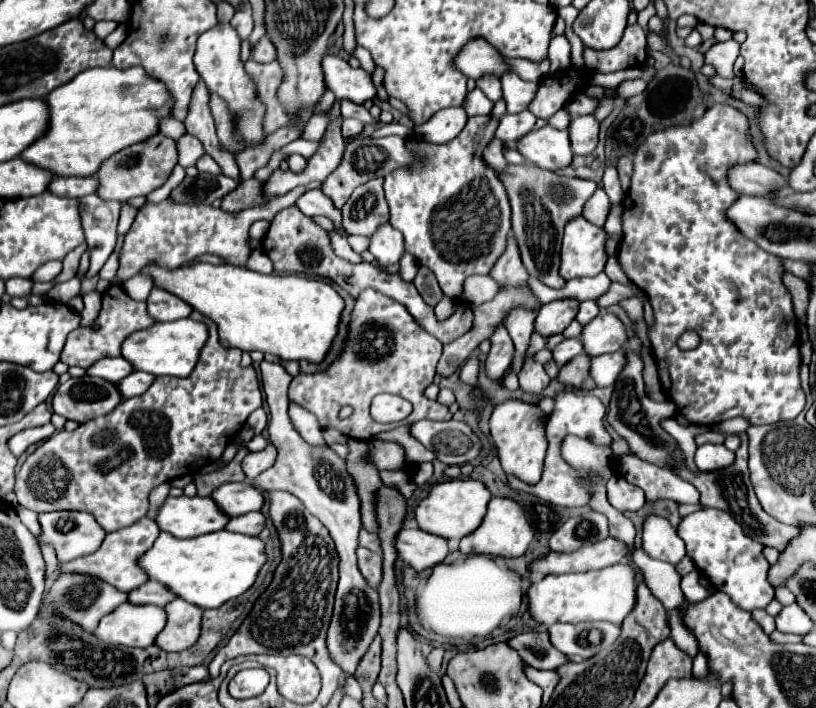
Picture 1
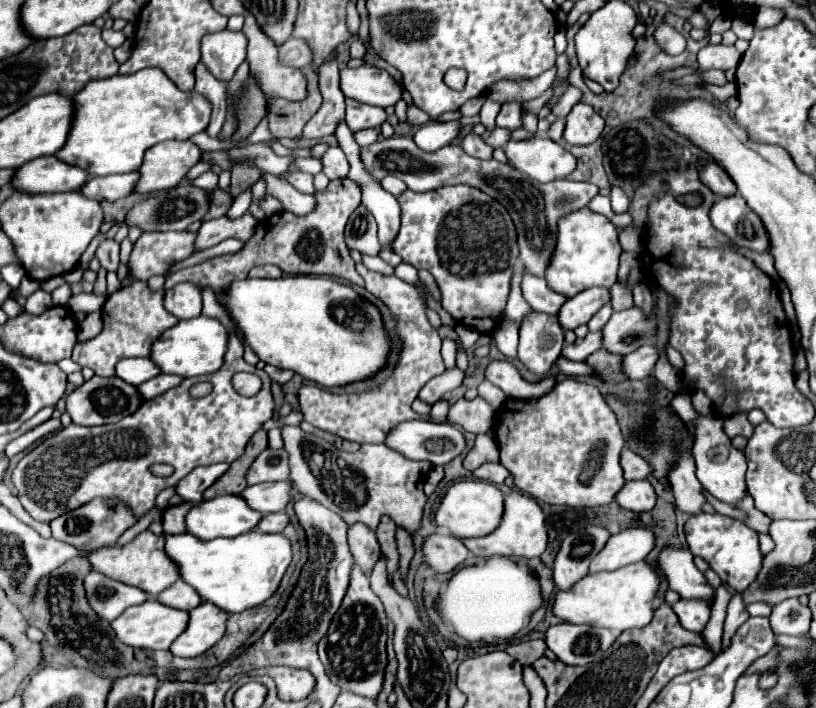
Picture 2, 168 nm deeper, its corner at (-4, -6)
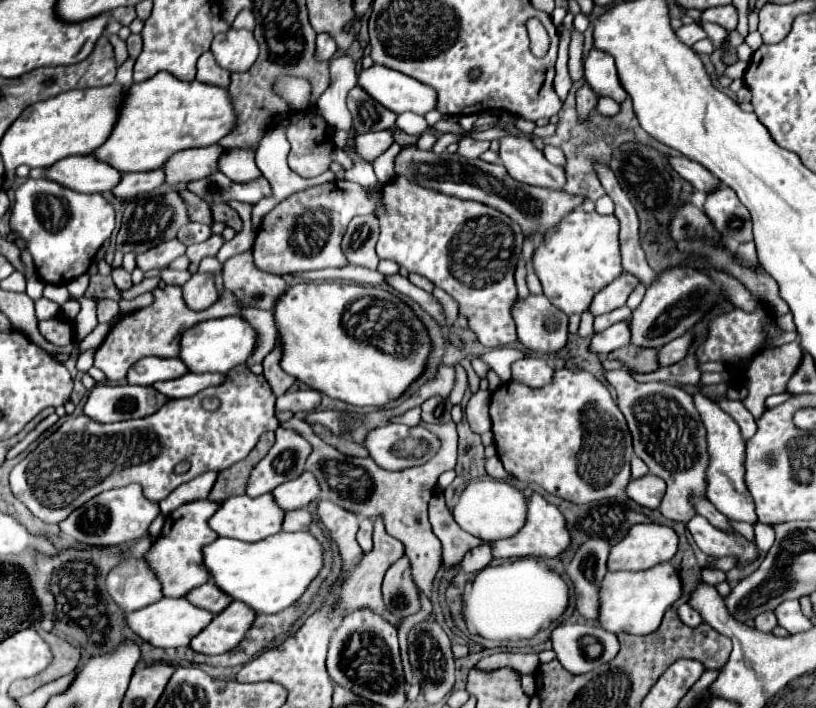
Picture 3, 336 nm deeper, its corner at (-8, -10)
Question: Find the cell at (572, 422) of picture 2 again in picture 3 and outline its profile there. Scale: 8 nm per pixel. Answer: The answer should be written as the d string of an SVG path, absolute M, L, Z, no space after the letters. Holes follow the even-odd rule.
M556 369L552 385L546 385L542 389L530 389L526 385L508 381L492 393L490 417L496 451L504 469L520 481L540 485L550 495L582 505L600 499L612 499L620 491L624 491L630 481L632 437L626 427L624 415L620 413L608 387L588 371ZM586 413L594 413L592 429L584 425Z

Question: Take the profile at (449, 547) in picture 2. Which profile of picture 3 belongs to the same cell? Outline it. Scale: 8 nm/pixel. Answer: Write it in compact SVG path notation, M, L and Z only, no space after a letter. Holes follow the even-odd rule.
M482 545L482 547L476 547L476 549L468 551L468 553L462 557L462 561L458 563L458 569L466 571L466 573L478 573L478 571L484 569L490 561L492 561L490 547L488 547L488 545Z

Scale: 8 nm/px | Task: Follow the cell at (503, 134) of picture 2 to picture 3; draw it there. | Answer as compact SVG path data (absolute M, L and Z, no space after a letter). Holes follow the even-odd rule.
M466 137L458 143L458 153L464 155L466 159L476 159L480 157L484 151L488 151L490 147L490 141L478 141L478 139L472 139L472 137Z

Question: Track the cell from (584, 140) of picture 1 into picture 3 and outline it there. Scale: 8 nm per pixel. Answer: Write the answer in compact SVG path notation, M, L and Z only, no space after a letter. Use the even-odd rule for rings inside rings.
M588 85L580 87L578 93L576 93L576 111L578 111L580 123L588 121L588 115L590 115L590 111L594 107L596 107L596 95L594 95L594 91Z

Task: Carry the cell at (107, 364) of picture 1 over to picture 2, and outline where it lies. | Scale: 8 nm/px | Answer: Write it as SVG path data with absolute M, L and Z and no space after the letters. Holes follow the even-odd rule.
M130 357L130 359L122 359L116 365L116 377L124 379L126 383L130 383L134 387L156 377L158 373L160 373L158 365L148 357Z

